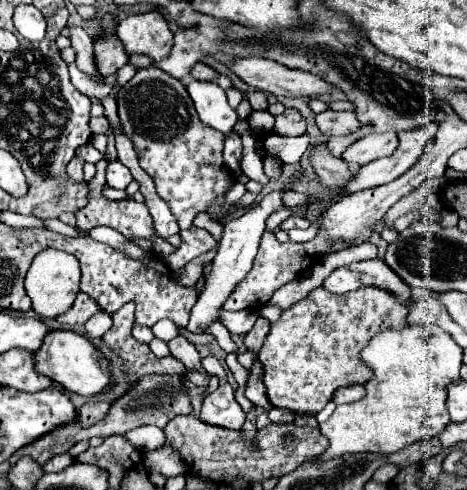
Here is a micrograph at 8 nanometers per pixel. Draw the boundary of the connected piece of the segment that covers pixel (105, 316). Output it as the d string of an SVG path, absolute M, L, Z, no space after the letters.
M98 312L96 316L92 316L92 318L84 324L86 334L88 334L90 338L102 338L104 332L110 330L110 326L112 326L112 318L110 318L108 312Z

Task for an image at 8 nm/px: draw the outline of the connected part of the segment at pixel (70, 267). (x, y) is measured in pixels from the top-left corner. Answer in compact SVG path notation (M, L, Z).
M44 248L42 252L38 252L26 274L26 294L32 300L32 310L40 318L56 318L62 312L66 312L80 292L78 284L80 284L78 260L72 254L62 252L58 248Z

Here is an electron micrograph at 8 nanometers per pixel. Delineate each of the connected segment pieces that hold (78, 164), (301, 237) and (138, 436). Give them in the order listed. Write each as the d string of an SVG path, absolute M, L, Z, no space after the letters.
M72 158L68 168L66 168L66 176L74 182L82 182L82 166L84 166L84 160L82 158Z
M314 222L308 230L288 230L288 238L292 242L308 242L316 236L316 232L318 232L318 222Z
M142 426L142 428L136 428L136 430L128 432L126 438L134 446L138 446L140 450L144 448L144 452L158 450L160 446L164 446L164 432L158 426Z

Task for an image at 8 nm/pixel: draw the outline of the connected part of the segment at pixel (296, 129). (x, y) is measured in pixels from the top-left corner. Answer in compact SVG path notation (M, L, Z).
M286 108L286 112L276 116L274 132L282 136L300 136L306 132L306 122L296 108Z

